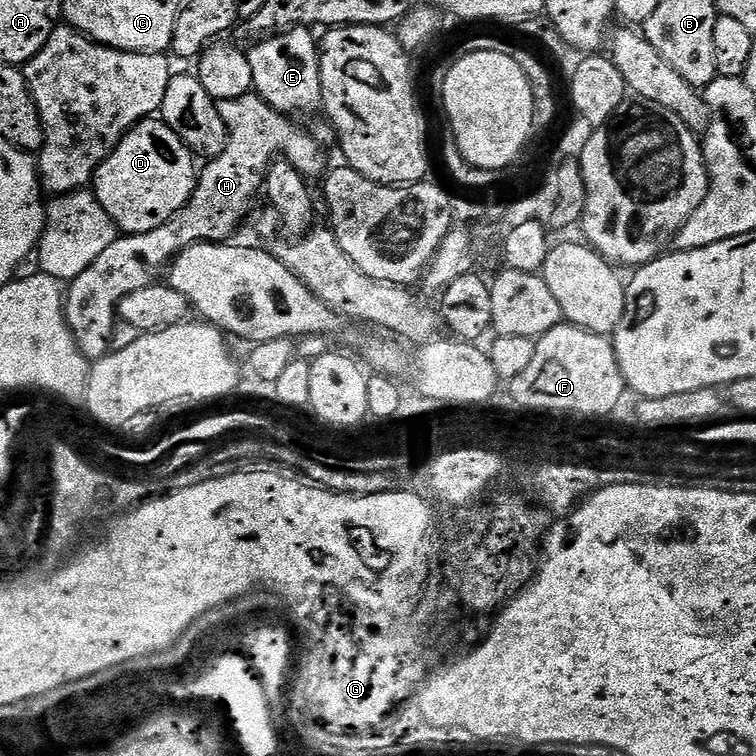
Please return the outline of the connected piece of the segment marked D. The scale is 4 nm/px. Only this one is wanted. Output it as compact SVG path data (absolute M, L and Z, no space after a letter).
M159 118L138 122L117 142L96 172L95 196L124 234L142 234L168 223L196 189L198 160Z

